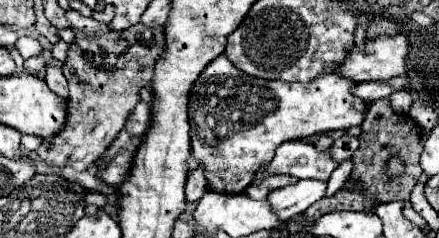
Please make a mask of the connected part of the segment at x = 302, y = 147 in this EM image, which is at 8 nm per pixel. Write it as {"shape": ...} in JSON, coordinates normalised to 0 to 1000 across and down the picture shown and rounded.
{"shape":[[[663,588],[645,597],[636,630],[626,639],[626,664],[590,748],[581,748],[581,773],[590,773],[613,731],[658,731],[672,748],[727,748],[736,765],[749,756],[754,723],[772,689],[759,681],[749,630],[722,630],[704,588]]]}

